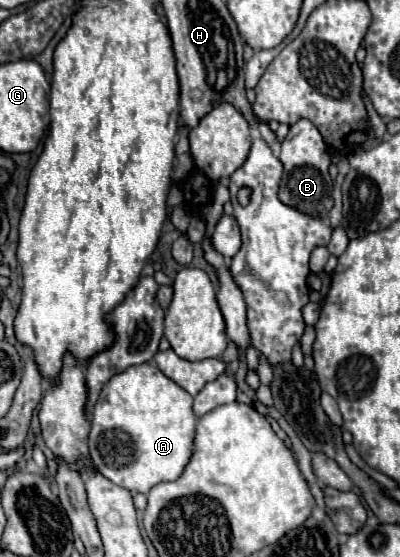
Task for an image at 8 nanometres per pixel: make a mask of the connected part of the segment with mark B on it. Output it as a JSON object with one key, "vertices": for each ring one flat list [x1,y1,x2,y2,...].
{"vertices":[[297,121,295,125,289,127,289,135,281,143,281,155,279,161,283,163,283,179,279,187,279,199,313,217,327,219,329,211,333,209,333,195,331,195,331,177,329,177,329,165,331,165,331,155,323,143,321,133,311,121]]}

